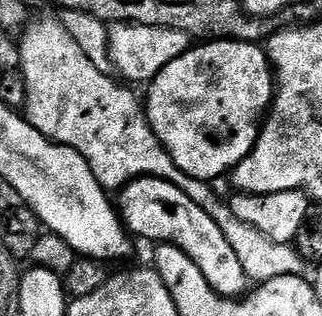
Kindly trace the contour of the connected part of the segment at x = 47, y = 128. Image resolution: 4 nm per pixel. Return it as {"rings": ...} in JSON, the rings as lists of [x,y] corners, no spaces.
{"rings":[[[43,17],[40,21],[34,21],[32,20],[26,26],[19,50],[23,78],[27,88],[25,116],[33,128],[41,131],[41,135],[45,135],[55,144],[80,153],[89,163],[93,175],[108,191],[122,190],[123,186],[128,185],[130,181],[136,181],[139,177],[160,177],[181,187],[181,191],[185,191],[185,195],[189,195],[189,199],[193,199],[193,203],[202,207],[215,220],[217,227],[221,227],[221,231],[225,231],[225,239],[229,239],[229,244],[233,246],[237,260],[241,262],[241,267],[245,267],[248,282],[262,283],[278,277],[297,277],[304,272],[304,259],[294,244],[277,243],[273,239],[261,235],[255,227],[241,223],[241,219],[237,219],[237,215],[233,215],[230,204],[223,202],[222,205],[215,198],[215,193],[211,190],[212,186],[208,182],[185,175],[177,168],[171,156],[165,151],[165,147],[157,139],[155,132],[151,130],[151,124],[147,121],[147,114],[140,98],[138,101],[129,90],[122,89],[122,87],[127,87],[120,84],[114,76],[97,71],[97,67],[88,59],[85,51],[81,51],[81,47],[77,47],[77,43],[73,43],[69,31],[65,31],[62,20],[55,18],[54,21],[51,17]]]}

